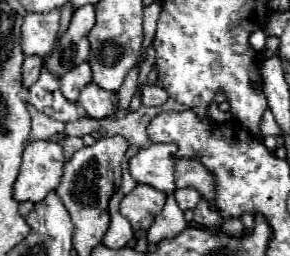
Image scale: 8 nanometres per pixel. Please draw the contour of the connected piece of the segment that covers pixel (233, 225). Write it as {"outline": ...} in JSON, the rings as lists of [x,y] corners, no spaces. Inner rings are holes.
{"outline":[[[230,218],[230,220],[226,220],[224,222],[224,226],[222,226],[222,230],[226,232],[226,234],[230,234],[230,236],[238,236],[238,238],[242,238],[244,236],[244,226],[242,226],[242,222],[238,220],[238,218]]]}

